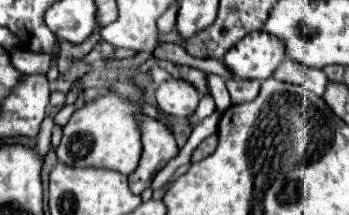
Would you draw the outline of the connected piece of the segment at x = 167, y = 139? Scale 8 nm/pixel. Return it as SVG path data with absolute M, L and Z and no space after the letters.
M140 116L140 126L142 126L144 152L136 172L128 176L130 190L132 194L138 194L138 196L152 184L154 174L160 172L180 152L172 132L164 124L148 116Z

